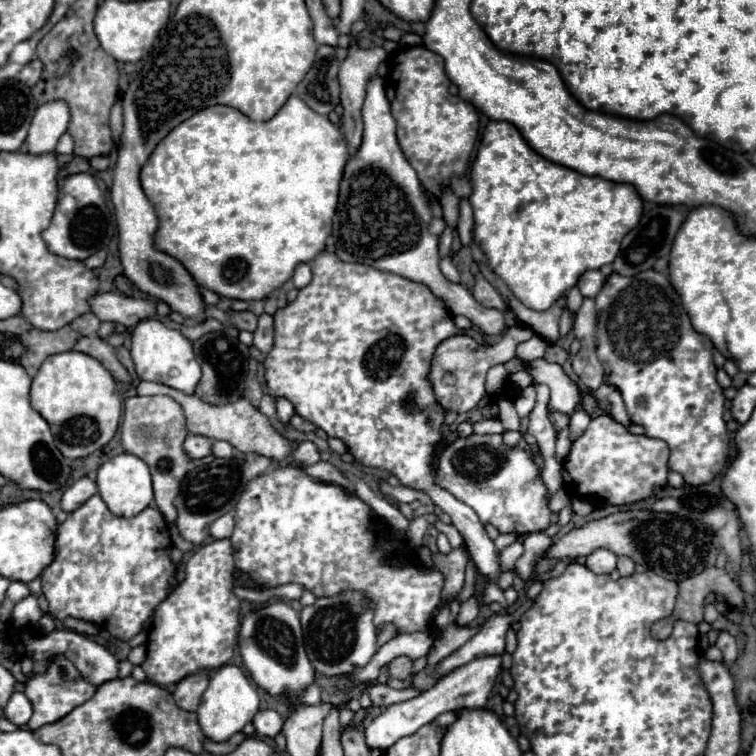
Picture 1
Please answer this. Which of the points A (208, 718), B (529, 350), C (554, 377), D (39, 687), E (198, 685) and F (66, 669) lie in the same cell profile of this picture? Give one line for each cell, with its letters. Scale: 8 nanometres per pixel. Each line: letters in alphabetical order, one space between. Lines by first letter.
A
B
C
D F
E

